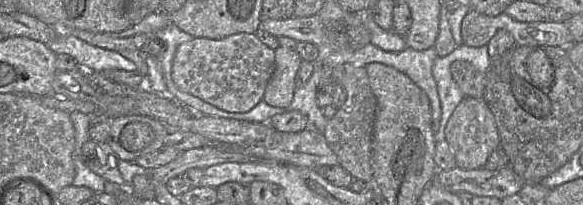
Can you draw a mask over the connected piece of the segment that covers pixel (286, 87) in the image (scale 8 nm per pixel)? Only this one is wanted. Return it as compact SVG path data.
M281 45L274 53L274 71L266 86L263 100L273 107L288 107L294 97L296 74L303 59L295 50Z

